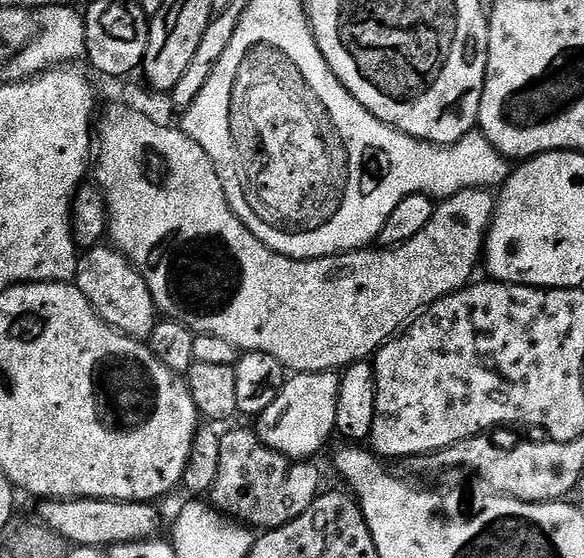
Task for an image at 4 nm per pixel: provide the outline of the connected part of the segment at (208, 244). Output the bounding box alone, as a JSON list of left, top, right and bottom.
[92,105,496,373]

